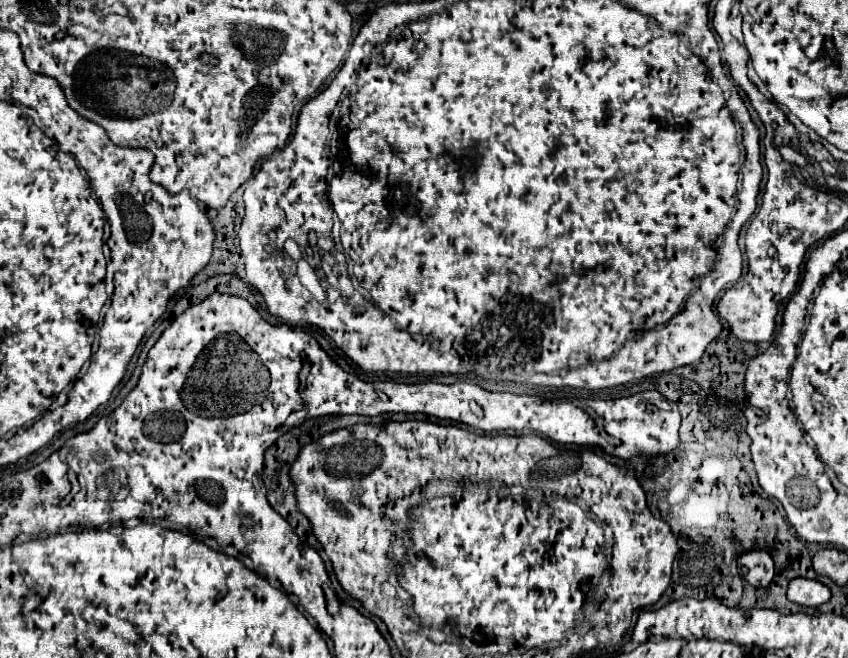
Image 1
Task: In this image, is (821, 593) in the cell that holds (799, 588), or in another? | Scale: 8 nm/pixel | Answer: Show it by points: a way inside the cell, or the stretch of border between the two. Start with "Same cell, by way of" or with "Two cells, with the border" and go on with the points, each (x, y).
Same cell, by way of (811, 585)

